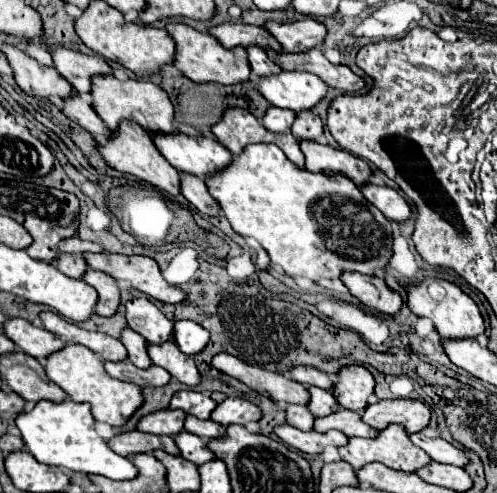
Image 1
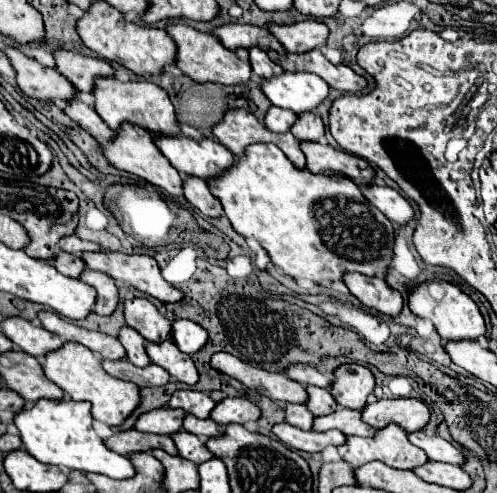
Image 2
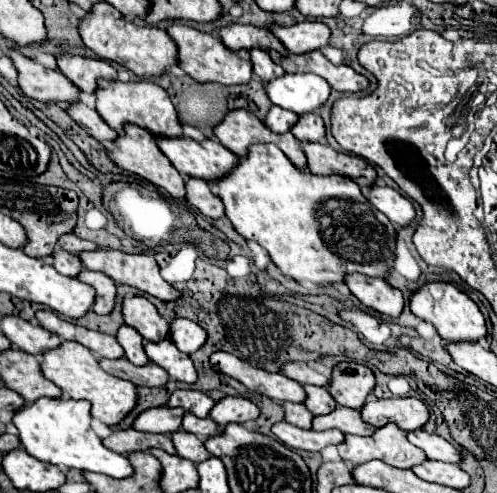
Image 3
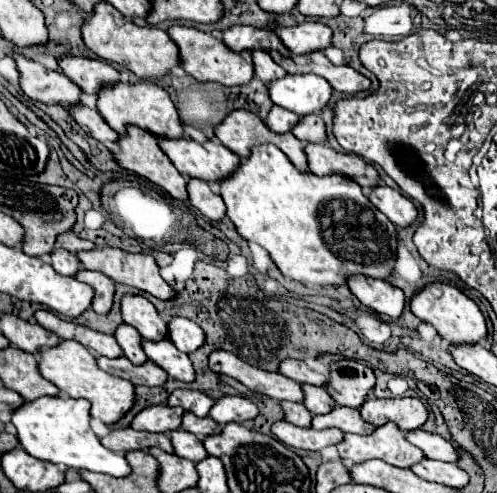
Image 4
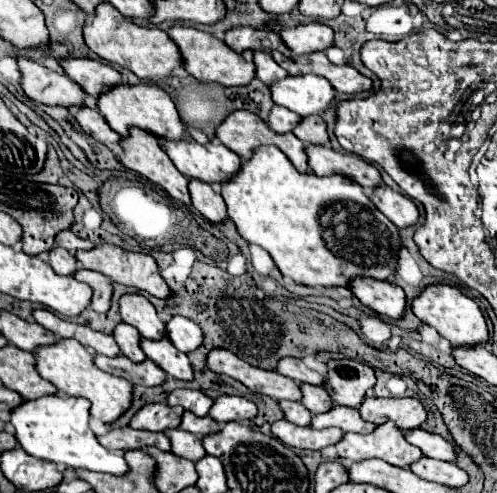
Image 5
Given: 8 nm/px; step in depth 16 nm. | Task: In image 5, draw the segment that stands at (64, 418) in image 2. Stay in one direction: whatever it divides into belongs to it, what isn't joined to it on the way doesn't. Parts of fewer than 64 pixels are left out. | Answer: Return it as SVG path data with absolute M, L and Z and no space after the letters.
M66 394L44 396L32 402L20 404L12 410L10 422L16 428L18 444L34 458L62 464L66 468L84 468L92 472L104 472L112 476L124 476L130 472L122 452L108 452L90 430L90 404L84 398L72 398Z

